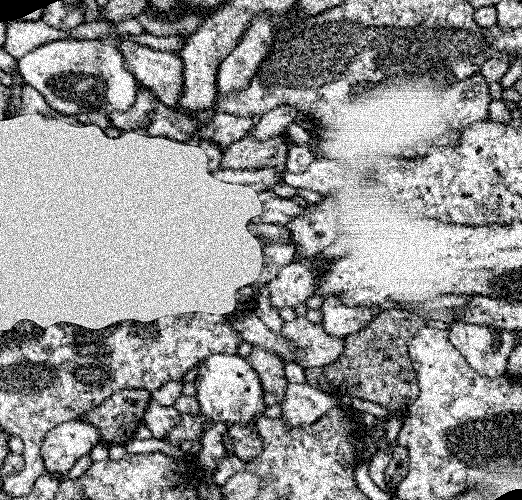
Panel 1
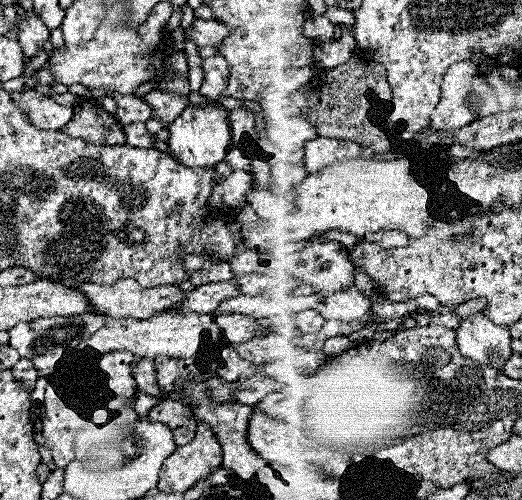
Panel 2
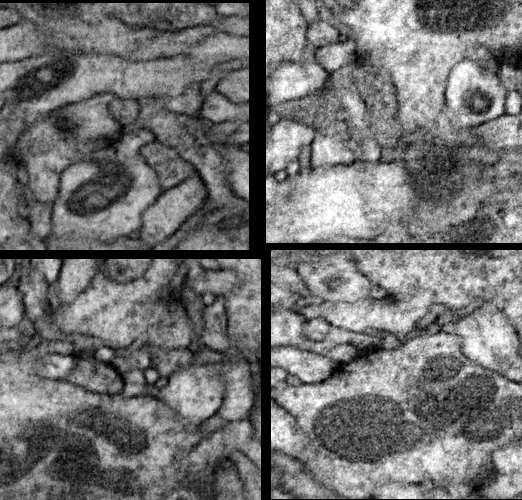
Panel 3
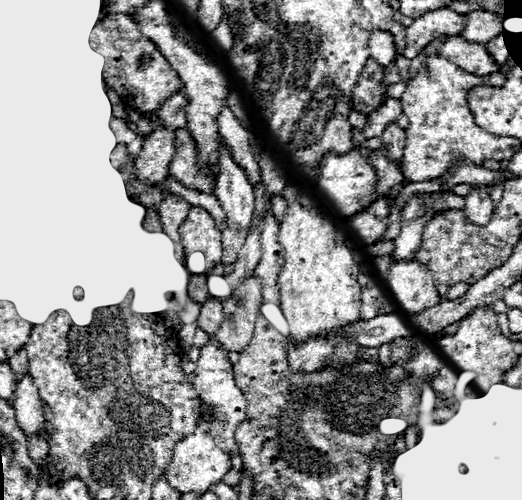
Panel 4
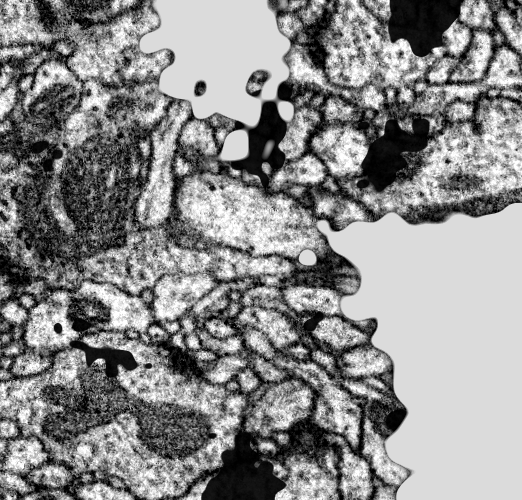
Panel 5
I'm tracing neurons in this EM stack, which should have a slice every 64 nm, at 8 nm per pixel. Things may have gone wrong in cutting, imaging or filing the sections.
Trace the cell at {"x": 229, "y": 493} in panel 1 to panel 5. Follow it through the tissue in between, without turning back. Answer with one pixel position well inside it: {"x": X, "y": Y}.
{"x": 286, "y": 26}

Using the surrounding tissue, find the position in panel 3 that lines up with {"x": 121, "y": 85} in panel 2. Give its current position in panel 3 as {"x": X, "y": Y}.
{"x": 119, "y": 334}

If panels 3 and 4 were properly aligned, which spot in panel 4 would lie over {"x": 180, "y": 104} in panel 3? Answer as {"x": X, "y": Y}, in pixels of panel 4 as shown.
{"x": 175, "y": 173}

